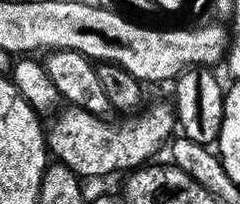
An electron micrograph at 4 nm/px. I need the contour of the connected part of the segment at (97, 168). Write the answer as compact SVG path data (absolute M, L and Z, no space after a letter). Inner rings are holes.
M169 102L154 103L139 115L130 115L119 123L97 119L82 107L59 110L53 116L54 124L48 127L48 147L54 151L65 167L72 168L79 177L110 175L113 171L129 173L153 160L154 155L176 131L176 112ZM59 114L59 115L58 115ZM58 115L58 116L57 116Z

